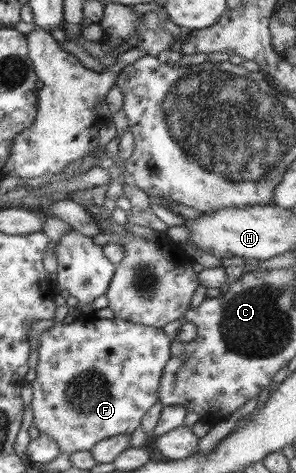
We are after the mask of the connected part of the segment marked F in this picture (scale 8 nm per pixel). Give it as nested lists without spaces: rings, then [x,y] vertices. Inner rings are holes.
[[[87,314],[83,318],[75,318],[69,324],[59,322],[63,318],[55,316],[55,324],[49,329],[45,329],[39,334],[38,361],[35,367],[35,377],[30,382],[33,399],[31,400],[32,423],[38,430],[38,434],[48,436],[55,441],[57,448],[61,453],[73,454],[79,451],[89,451],[96,442],[101,442],[105,438],[115,435],[130,435],[137,427],[140,426],[141,417],[157,402],[158,386],[164,366],[170,357],[170,338],[163,334],[161,329],[153,326],[143,326],[123,320],[122,318],[112,317],[111,319],[99,319],[95,314]]]

